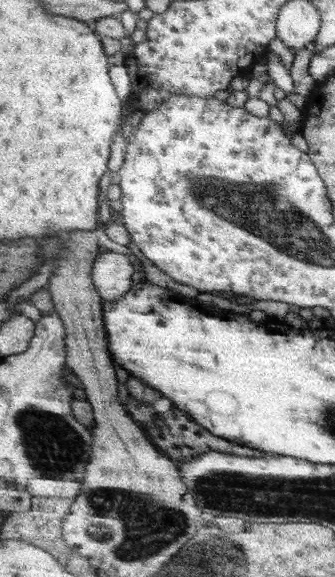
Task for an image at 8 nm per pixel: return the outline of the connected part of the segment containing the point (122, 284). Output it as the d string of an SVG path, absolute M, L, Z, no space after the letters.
M104 252L94 264L93 280L104 300L116 301L132 288L134 271L126 254Z

